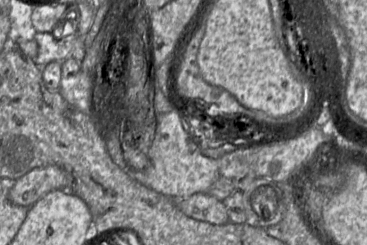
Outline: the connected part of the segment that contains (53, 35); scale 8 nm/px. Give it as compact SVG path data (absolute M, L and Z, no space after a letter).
M56 26L52 32L37 32L34 40L38 44L38 54L34 61L41 68L50 62L63 62L72 57L75 35L61 33Z

